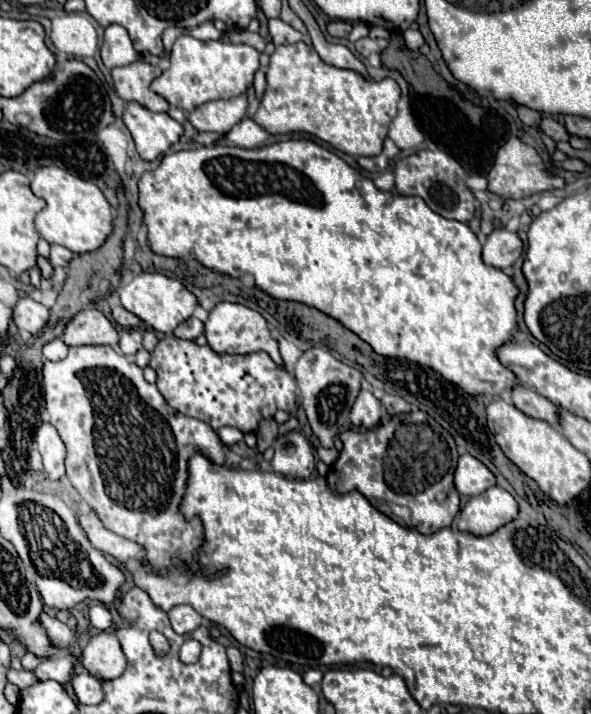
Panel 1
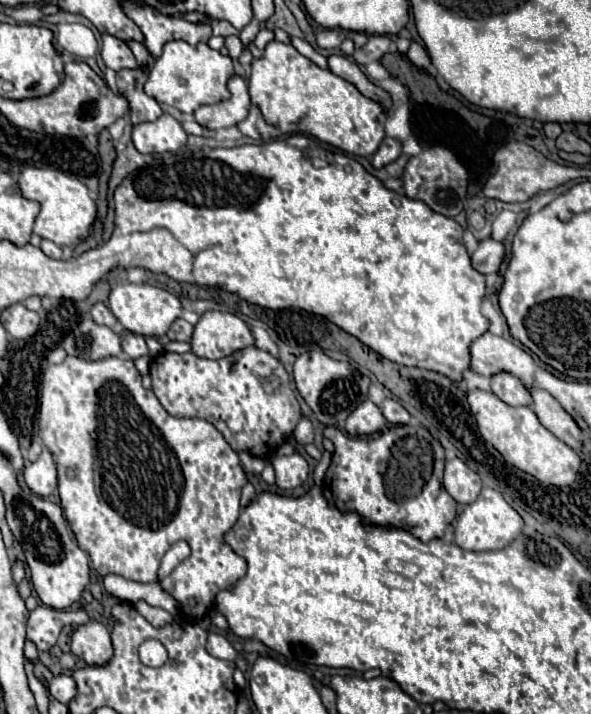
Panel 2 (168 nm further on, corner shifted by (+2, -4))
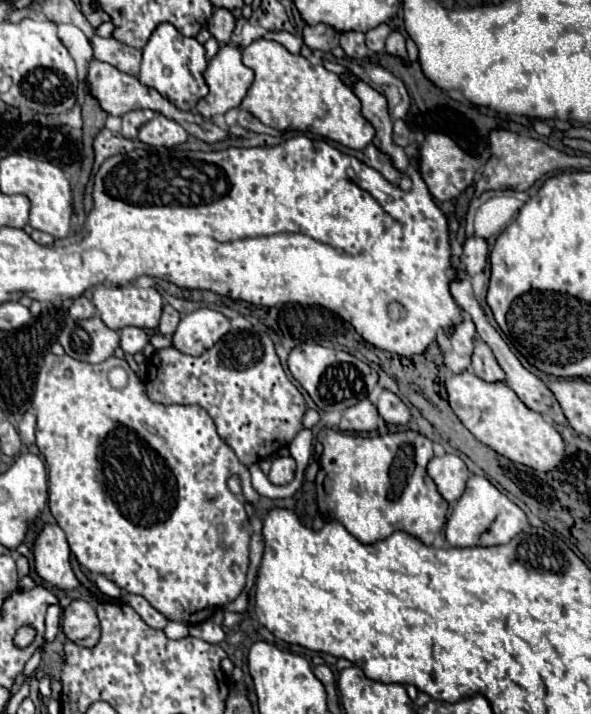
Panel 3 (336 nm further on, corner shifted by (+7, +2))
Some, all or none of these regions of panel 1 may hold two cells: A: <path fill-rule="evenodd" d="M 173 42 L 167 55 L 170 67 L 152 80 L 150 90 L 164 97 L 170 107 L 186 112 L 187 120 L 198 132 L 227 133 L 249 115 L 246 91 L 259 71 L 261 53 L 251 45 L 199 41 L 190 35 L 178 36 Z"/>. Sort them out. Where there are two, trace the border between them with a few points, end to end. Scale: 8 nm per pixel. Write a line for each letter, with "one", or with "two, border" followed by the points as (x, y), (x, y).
A: two, border (245, 93), (229, 98), (207, 100), (186, 113)

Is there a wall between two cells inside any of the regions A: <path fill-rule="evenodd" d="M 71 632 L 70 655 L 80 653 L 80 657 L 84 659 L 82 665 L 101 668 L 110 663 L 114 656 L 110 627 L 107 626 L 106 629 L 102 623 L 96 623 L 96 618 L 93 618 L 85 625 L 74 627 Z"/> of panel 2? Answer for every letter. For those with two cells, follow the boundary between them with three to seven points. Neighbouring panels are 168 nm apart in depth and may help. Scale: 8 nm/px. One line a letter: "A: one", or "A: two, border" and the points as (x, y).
A: one

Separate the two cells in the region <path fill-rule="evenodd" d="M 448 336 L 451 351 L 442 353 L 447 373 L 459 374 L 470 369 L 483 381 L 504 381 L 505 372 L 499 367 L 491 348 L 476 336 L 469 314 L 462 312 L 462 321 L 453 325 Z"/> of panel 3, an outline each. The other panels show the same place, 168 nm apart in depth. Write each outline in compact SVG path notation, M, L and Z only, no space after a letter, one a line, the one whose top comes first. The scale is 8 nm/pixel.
M462 312L462 321L453 325L448 336L451 351L442 353L443 365L447 373L459 374L468 370L471 365L472 339L476 336L476 330L470 315Z
M478 336L472 339L472 343L473 354L471 354L471 365L469 369L477 377L483 379L483 381L504 381L505 372L499 367L497 359L495 359L495 356L491 352L491 348L481 338L478 338Z

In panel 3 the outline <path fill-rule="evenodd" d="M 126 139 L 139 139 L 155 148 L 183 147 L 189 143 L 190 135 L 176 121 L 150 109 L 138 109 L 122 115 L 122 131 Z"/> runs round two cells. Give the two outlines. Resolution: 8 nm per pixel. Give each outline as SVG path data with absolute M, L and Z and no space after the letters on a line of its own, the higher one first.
M138 109L122 115L122 131L120 134L126 139L138 139L138 130L144 123L155 117L150 109Z
M155 114L153 119L144 123L138 130L139 141L155 148L183 147L181 143L189 143L190 135L176 121L164 115Z

